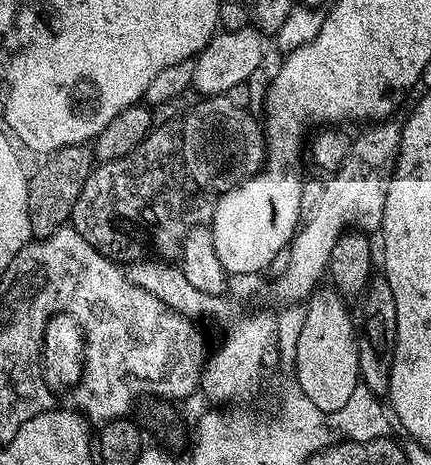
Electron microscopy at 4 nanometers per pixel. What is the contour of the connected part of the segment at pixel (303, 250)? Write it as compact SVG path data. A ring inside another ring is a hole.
M376 121L365 126L361 130L365 131L352 139L345 163L331 177L326 178L328 180L325 181L320 196L313 201L312 208L310 203L306 218L286 248L288 268L281 273L280 280L276 283L276 295L281 299L281 304L299 304L321 286L328 274L330 253L334 253L338 237L342 237L350 225L355 225L357 230L365 233L380 231L380 222L386 209L386 193L400 152L401 124L392 122Z

